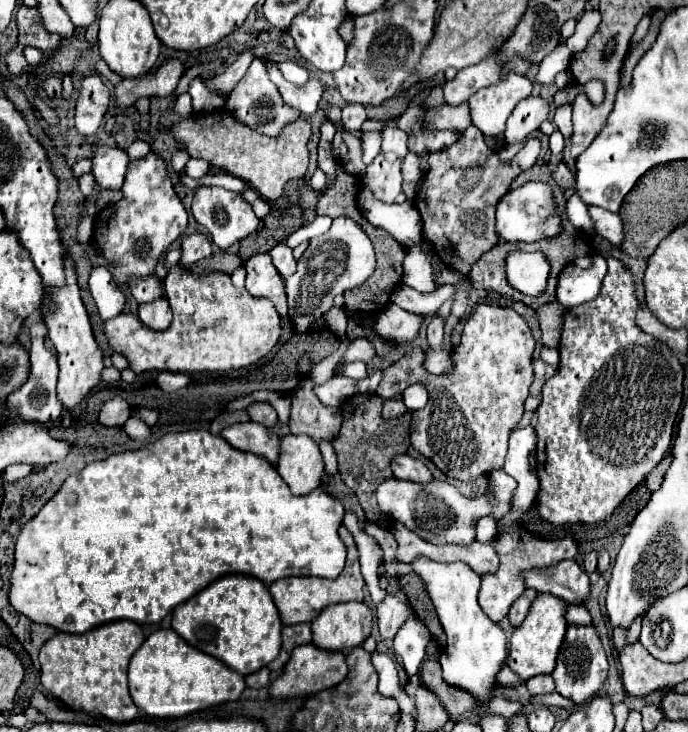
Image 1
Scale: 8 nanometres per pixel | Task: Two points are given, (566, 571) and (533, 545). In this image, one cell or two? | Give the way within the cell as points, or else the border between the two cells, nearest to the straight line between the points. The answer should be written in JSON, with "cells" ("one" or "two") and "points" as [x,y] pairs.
{"cells":"two","points":[[528,589],[525,584],[525,572],[529,572],[532,569],[550,568],[560,564],[563,560],[579,560]]}

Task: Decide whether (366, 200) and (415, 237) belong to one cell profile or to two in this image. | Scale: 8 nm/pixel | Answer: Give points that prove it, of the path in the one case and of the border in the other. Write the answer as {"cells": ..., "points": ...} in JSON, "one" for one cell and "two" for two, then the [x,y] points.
{"cells":"one","points":[[391,216]]}

